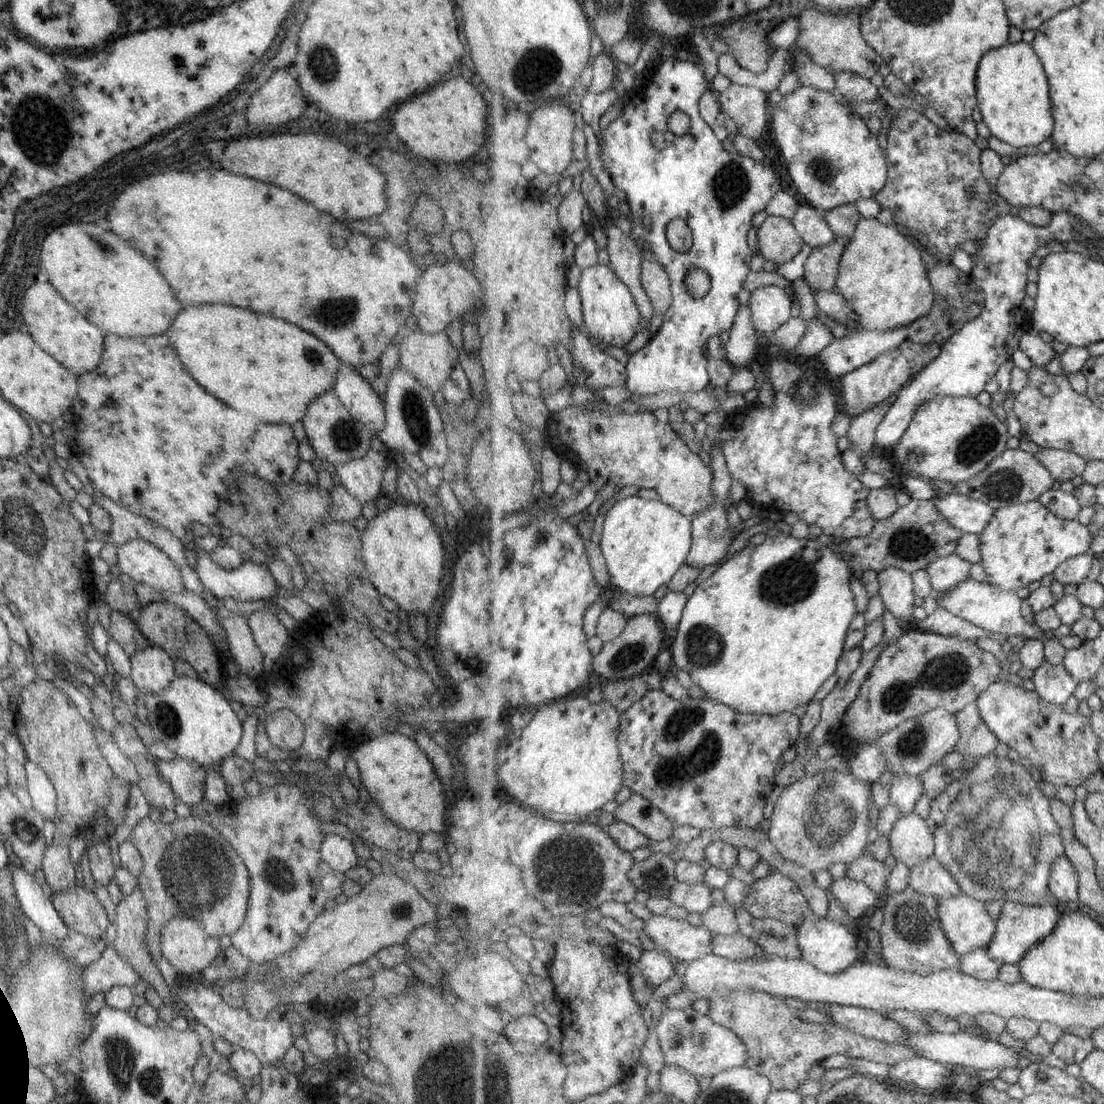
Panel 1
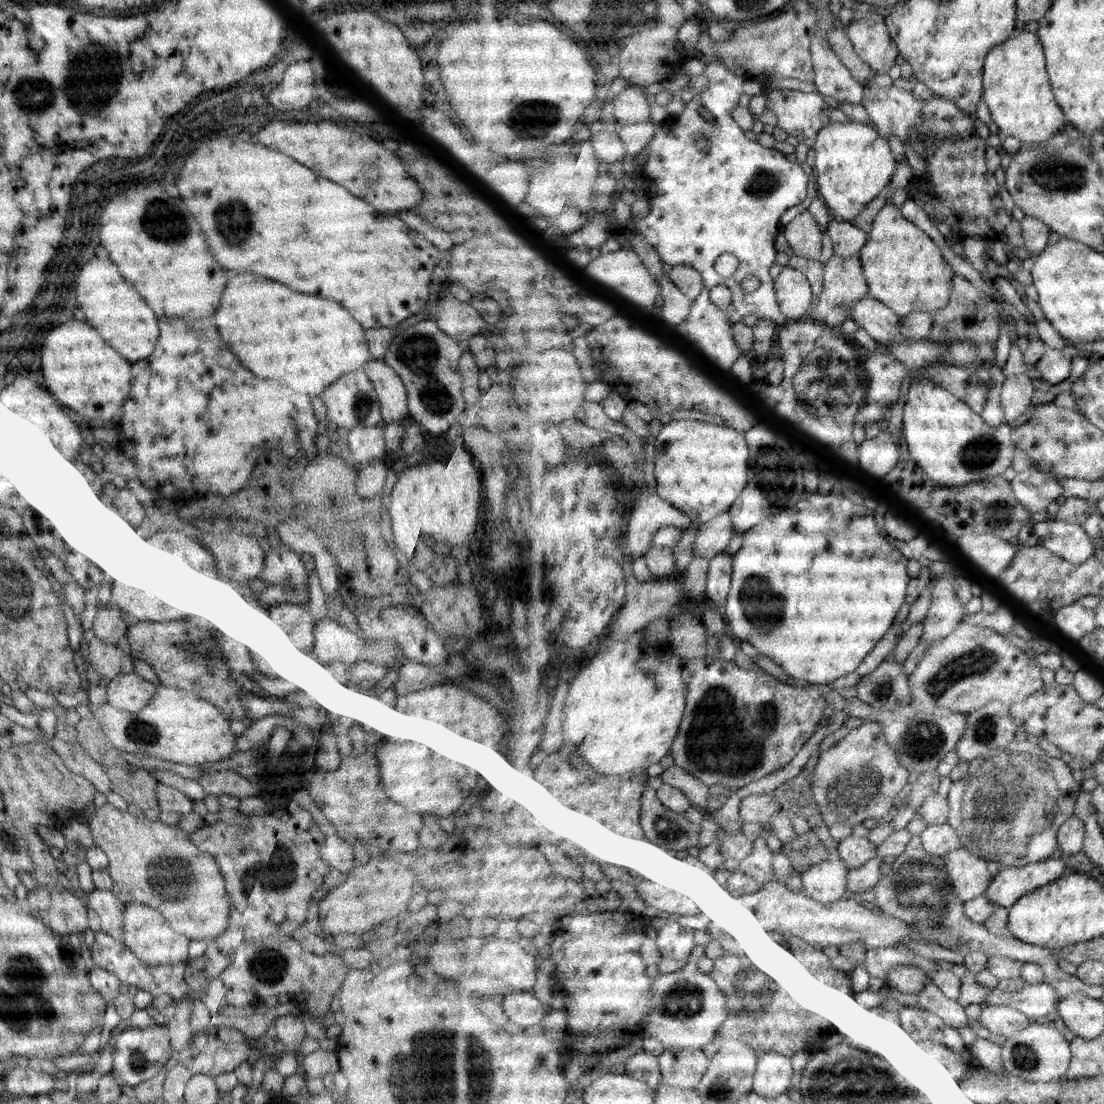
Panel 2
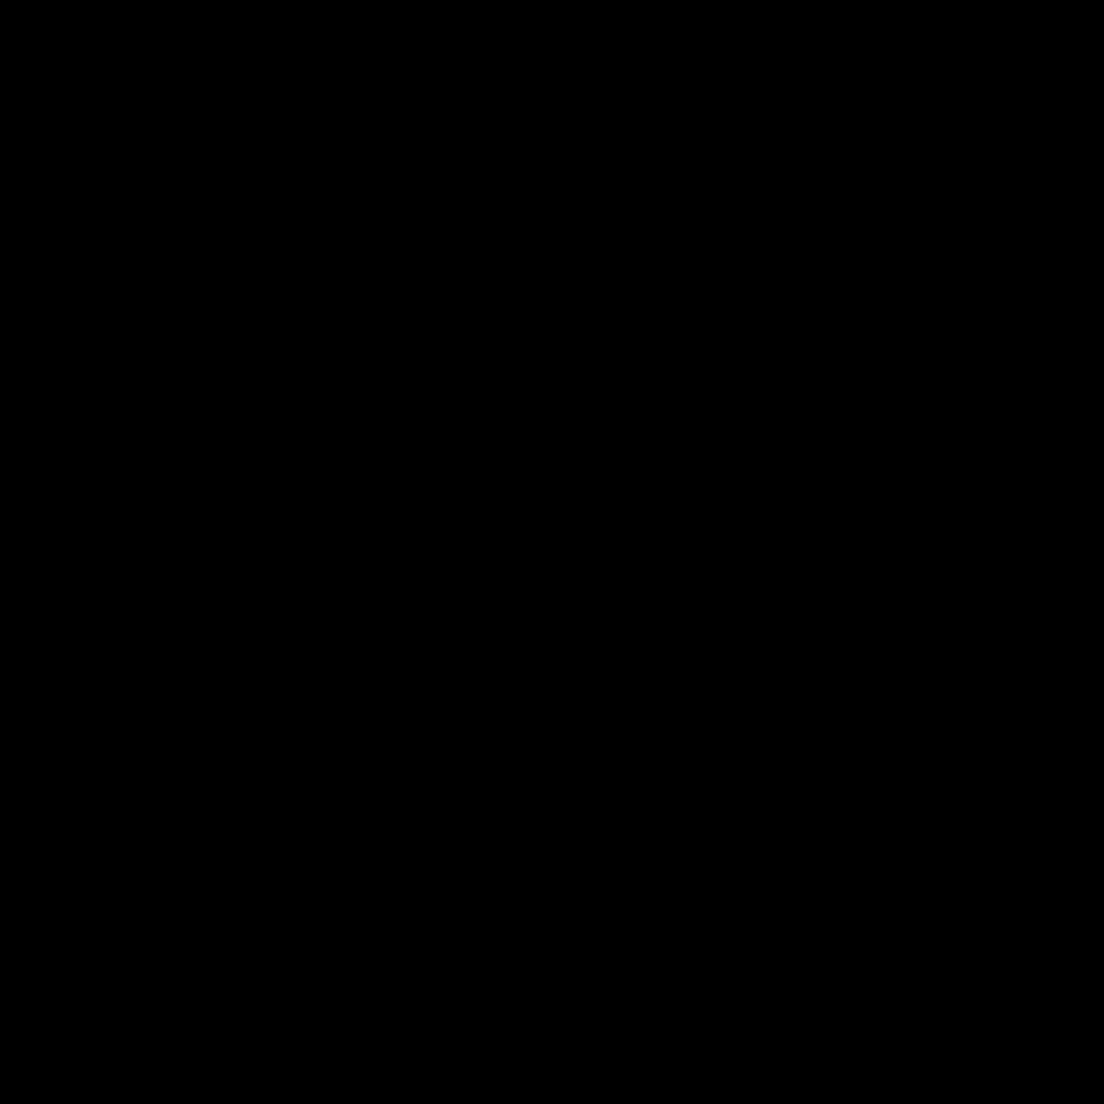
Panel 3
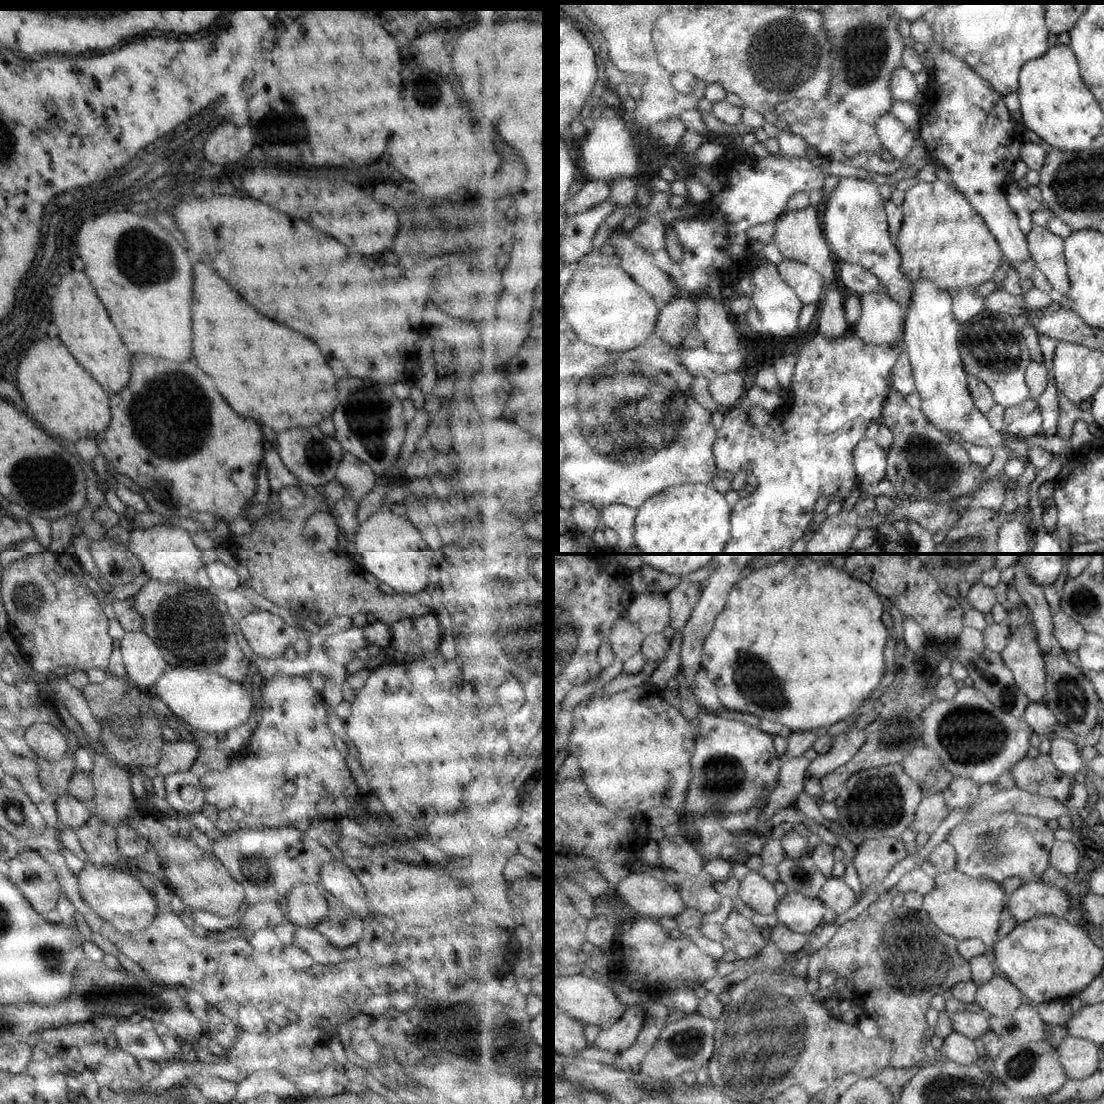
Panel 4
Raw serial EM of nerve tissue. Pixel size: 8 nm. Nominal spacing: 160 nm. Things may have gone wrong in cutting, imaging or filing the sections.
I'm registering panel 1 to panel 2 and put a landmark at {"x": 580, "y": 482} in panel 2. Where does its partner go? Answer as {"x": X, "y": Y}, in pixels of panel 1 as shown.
{"x": 536, "y": 566}

